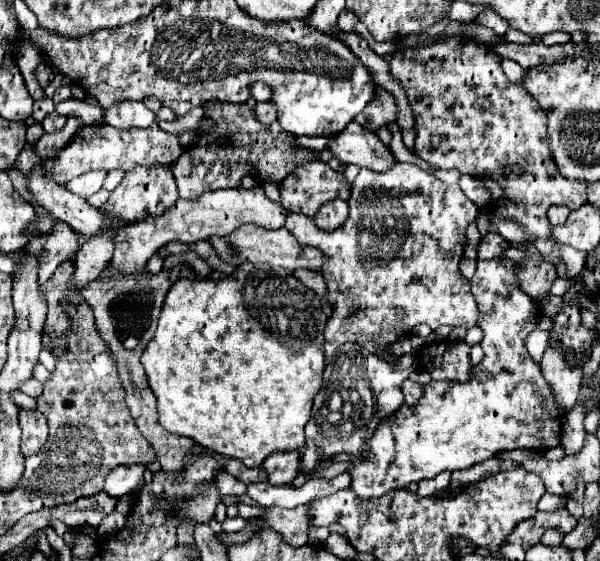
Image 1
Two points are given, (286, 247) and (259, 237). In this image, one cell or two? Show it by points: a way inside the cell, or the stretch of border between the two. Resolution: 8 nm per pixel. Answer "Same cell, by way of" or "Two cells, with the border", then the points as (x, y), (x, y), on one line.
Same cell, by way of (282, 251)

